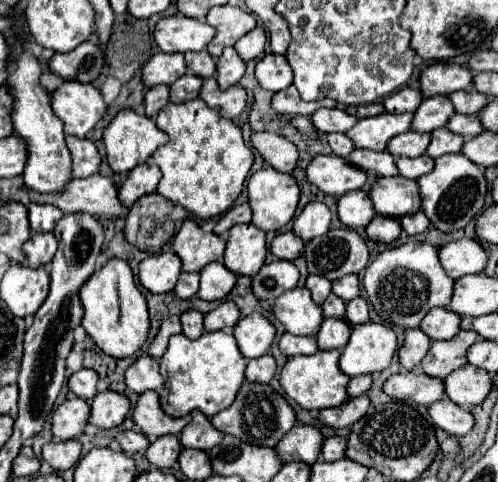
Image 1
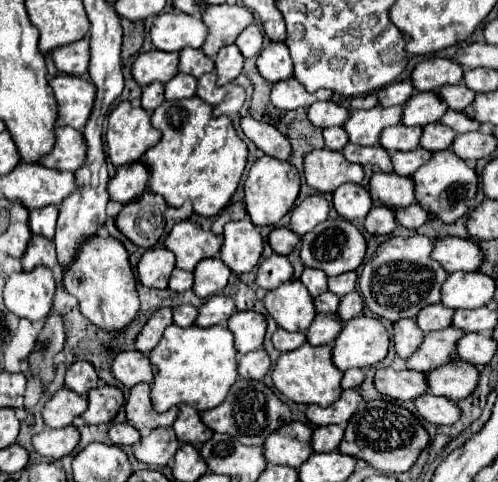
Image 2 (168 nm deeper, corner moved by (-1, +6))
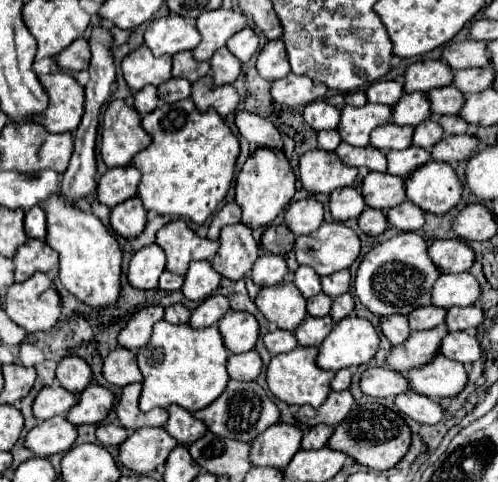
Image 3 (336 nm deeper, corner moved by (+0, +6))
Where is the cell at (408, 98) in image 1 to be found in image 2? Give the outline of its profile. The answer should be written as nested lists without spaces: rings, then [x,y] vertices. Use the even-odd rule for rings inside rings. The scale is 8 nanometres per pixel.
[[[394,82],[378,90],[378,104],[380,106],[404,104],[412,94],[414,94],[414,86],[410,82]]]

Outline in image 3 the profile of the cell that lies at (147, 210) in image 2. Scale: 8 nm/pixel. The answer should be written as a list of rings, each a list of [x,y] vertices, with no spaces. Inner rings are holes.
[[[133,196],[111,208],[111,228],[123,238],[139,236],[147,226],[147,210],[139,196]]]

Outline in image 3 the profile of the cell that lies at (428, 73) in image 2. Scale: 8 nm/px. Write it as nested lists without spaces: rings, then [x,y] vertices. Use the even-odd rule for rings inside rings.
[[[417,60],[405,72],[405,92],[429,92],[433,88],[449,86],[453,82],[453,70],[445,60]]]

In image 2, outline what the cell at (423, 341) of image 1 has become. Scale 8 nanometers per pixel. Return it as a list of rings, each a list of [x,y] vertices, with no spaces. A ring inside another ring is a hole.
[[[398,320],[394,322],[394,346],[398,356],[408,358],[410,352],[414,352],[414,348],[418,348],[418,344],[422,342],[424,332],[418,328],[416,320]]]

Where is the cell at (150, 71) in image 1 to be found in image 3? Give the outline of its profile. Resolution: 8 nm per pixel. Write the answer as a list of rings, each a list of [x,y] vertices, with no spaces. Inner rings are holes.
[[[141,46],[127,54],[121,62],[123,78],[131,86],[131,90],[141,90],[143,86],[159,86],[171,78],[171,56],[153,56],[147,46]]]

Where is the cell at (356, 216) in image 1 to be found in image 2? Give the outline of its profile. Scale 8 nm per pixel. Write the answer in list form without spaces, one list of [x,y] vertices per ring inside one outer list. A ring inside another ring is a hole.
[[[344,184],[344,186],[340,186],[334,192],[332,204],[334,204],[336,212],[346,220],[364,218],[372,208],[370,194],[360,184]]]

